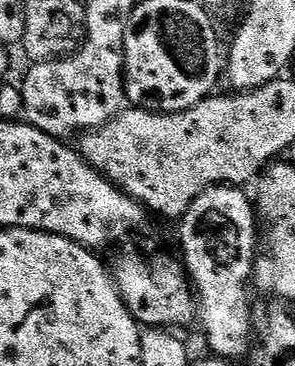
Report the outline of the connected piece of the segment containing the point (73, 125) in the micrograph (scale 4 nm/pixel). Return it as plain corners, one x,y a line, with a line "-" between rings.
94,39
94,43
83,42
82,51
70,53
75,55
35,62
35,67
22,79
25,122
46,135
67,137
73,131
86,133
97,129
119,114
124,103
124,60
118,39
110,39
110,43
114,47

